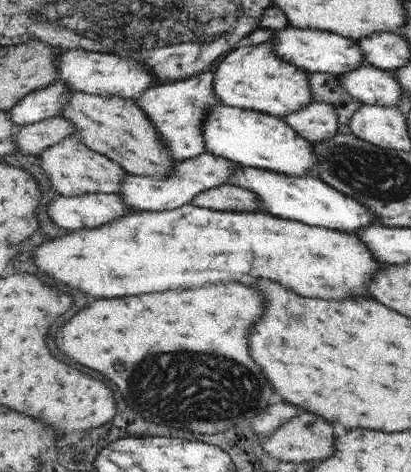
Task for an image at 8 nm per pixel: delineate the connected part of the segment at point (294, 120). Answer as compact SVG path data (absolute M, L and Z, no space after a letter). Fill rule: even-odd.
M313 102L282 117L292 129L312 142L328 140L340 132L334 105Z

